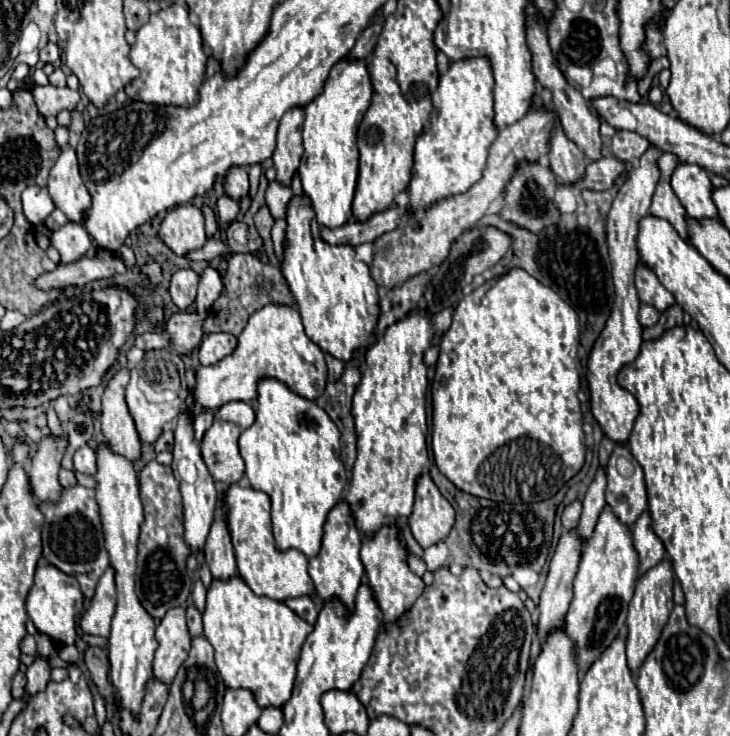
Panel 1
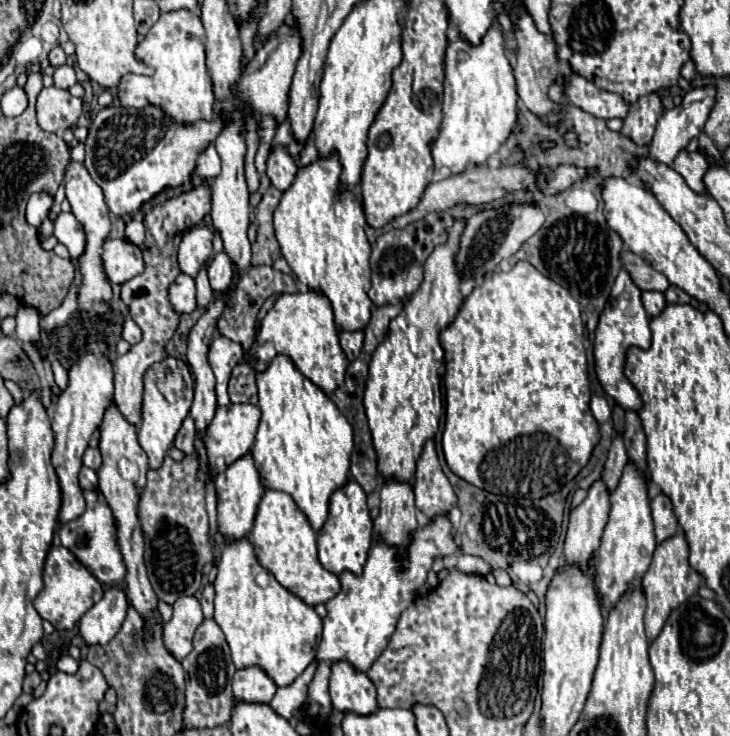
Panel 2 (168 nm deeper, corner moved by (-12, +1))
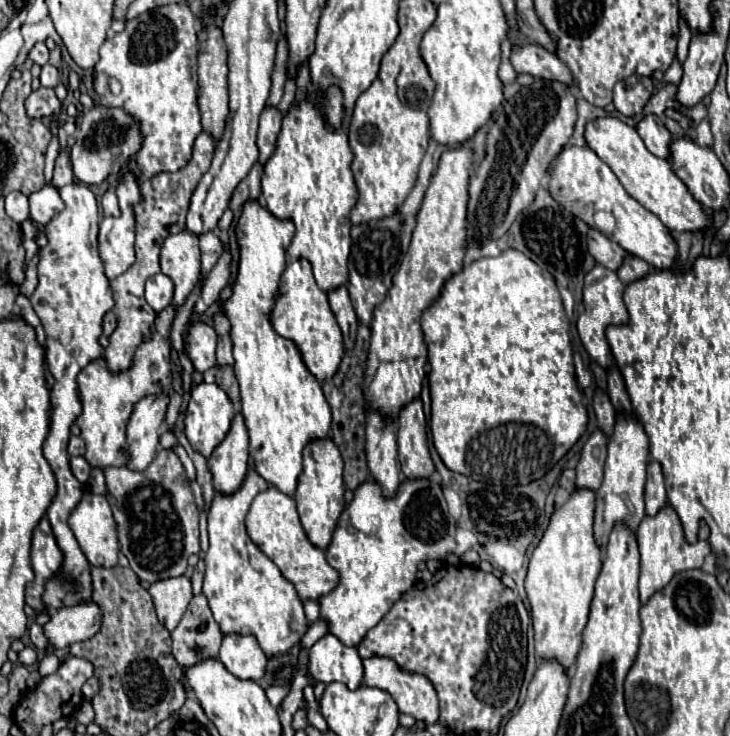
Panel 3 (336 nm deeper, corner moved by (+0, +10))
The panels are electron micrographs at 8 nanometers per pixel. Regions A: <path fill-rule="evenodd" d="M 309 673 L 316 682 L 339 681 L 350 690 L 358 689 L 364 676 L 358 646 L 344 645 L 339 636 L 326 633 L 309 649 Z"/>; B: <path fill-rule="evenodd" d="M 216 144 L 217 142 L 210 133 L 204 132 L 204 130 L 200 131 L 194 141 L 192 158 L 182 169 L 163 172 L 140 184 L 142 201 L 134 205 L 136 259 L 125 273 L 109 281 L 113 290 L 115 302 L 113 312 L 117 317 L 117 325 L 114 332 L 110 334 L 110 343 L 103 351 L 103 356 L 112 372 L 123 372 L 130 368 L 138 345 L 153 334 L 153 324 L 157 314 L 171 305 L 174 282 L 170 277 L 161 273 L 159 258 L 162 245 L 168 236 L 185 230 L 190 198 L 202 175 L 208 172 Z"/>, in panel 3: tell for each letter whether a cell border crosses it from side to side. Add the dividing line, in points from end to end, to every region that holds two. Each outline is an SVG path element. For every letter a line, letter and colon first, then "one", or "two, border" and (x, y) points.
A: one
B: two, border (160, 273), (151, 275), (144, 284), (144, 298), (156, 314)

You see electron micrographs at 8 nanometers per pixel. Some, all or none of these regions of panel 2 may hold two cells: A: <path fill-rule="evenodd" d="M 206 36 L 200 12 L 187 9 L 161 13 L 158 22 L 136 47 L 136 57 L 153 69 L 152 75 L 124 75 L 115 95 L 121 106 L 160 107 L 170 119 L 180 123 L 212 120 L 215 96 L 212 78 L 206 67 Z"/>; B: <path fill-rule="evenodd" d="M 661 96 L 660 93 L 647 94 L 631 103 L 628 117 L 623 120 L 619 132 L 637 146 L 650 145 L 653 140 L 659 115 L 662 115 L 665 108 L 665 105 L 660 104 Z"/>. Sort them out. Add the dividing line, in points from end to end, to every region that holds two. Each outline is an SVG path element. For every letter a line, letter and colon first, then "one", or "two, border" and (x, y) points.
A: one
B: one

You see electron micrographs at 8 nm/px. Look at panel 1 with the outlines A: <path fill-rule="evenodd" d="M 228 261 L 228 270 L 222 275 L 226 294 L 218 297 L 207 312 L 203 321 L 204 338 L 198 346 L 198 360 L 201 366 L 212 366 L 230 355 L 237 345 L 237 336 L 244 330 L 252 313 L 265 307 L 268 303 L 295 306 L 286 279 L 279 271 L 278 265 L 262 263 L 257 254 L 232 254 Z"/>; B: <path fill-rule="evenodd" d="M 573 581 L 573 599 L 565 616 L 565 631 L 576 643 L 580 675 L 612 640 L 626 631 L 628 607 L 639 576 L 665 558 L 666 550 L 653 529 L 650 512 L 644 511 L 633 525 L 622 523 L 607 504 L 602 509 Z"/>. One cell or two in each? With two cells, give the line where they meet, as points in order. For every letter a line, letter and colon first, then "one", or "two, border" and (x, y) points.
A: two, border (205, 336), (212, 332), (228, 332), (236, 337)
B: two, border (631, 526), (633, 547), (639, 559), (639, 575)

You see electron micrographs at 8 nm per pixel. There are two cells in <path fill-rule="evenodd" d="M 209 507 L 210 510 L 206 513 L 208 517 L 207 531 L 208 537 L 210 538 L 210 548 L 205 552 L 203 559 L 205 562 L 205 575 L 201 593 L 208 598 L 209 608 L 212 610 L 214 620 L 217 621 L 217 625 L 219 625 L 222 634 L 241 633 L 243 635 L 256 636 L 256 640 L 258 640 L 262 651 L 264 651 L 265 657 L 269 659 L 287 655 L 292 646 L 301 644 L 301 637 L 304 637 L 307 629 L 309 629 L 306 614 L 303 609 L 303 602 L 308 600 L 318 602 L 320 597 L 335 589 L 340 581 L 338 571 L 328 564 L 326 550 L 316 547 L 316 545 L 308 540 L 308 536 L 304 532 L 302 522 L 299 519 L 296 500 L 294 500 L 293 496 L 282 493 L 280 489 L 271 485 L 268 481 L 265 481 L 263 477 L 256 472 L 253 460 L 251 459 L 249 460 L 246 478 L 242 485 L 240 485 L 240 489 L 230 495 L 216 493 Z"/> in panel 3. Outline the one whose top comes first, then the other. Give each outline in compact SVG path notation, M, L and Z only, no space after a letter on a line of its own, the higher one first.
M250 459L246 478L240 485L240 489L230 495L225 493L214 495L211 505L209 505L210 510L206 512L210 548L205 552L203 559L205 575L201 593L208 598L209 608L212 610L214 620L217 621L222 634L241 633L256 636L265 657L273 659L274 657L287 655L292 646L300 645L301 637L304 637L309 625L304 613L303 601L298 596L296 588L291 581L288 581L282 575L272 559L253 543L246 530L246 514L250 510L253 499L258 493L268 489L269 485L271 484L256 472L253 460Z
M269 485L268 489L258 493L253 499L246 514L245 525L253 543L272 559L282 575L291 581L303 602L308 600L318 602L320 597L337 587L340 575L328 564L326 550L316 547L308 540L293 496L282 493L274 485Z

